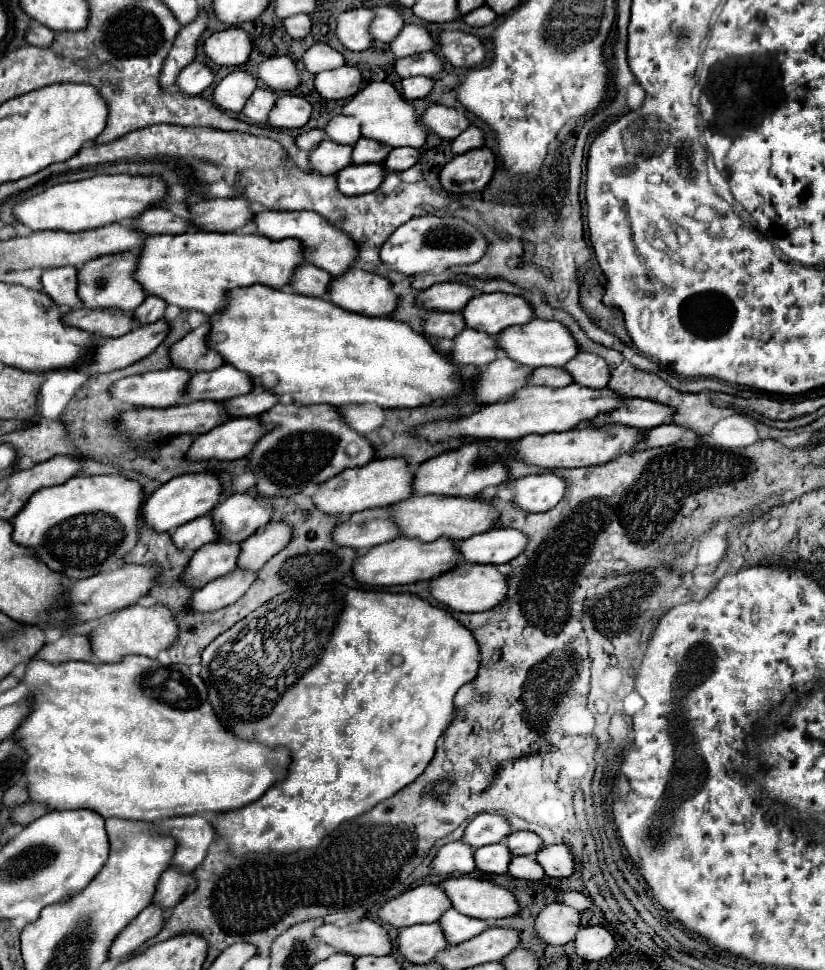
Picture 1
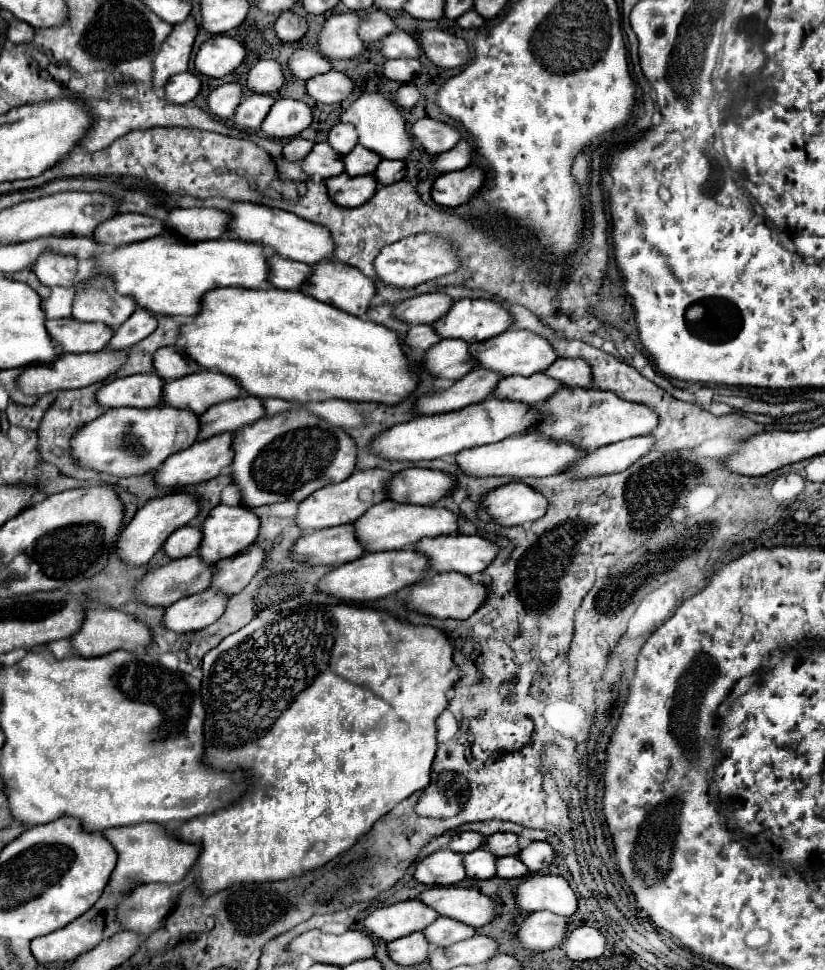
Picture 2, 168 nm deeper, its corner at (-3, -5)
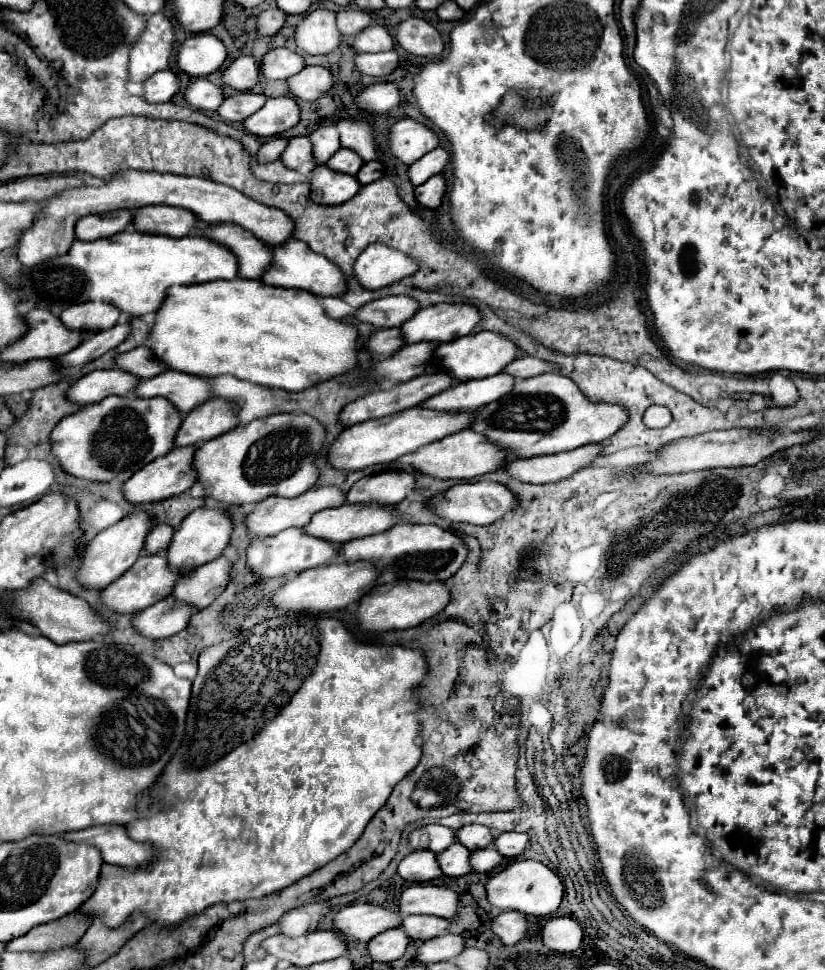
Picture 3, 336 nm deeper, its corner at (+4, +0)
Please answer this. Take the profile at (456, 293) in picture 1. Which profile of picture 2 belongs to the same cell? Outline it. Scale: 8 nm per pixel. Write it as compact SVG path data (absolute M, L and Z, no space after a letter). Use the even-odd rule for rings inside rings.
M436 291L436 293L418 295L418 297L398 303L394 309L394 315L398 319L406 321L408 325L412 325L412 323L430 323L432 325L452 305L454 305L454 299L450 295Z

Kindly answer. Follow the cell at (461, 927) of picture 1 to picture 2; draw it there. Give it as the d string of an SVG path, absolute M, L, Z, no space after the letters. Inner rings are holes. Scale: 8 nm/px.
M438 917L432 925L424 929L424 935L432 943L432 947L448 947L458 941L474 937L476 929L470 925L462 925L452 917Z

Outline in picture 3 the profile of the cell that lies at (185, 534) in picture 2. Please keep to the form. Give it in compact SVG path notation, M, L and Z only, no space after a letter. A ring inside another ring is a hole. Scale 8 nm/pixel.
M155 524L145 538L145 552L147 554L159 554L161 550L165 550L173 538L173 532L175 530L167 524Z

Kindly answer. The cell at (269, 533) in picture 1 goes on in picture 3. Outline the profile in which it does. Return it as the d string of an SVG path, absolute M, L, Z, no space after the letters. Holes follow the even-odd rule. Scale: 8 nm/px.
M221 556L209 564L195 568L193 572L181 574L175 582L171 596L181 604L191 604L197 610L207 608L227 586L231 562Z

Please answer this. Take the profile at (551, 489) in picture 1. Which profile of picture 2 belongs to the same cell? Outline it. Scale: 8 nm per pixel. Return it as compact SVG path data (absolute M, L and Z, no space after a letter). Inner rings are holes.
M512 481L486 495L478 505L482 521L494 521L504 527L536 521L546 513L546 497L522 481Z

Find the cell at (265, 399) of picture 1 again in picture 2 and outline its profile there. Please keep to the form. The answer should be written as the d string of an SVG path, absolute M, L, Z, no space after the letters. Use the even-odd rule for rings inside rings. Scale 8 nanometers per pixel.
M242 395L232 401L222 401L200 415L200 439L226 431L238 431L264 415L266 407L258 397Z

